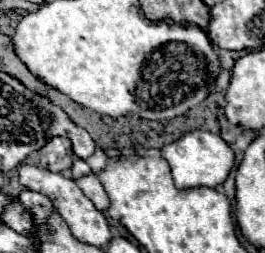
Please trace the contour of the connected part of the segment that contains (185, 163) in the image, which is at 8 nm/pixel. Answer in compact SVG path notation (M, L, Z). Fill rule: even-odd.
M208 130L186 132L180 140L164 146L162 156L168 160L168 164L172 168L174 184L178 188L196 188L196 186L216 188L216 186L224 184L224 180L228 178L228 174L234 166L232 148L218 134L212 134Z

